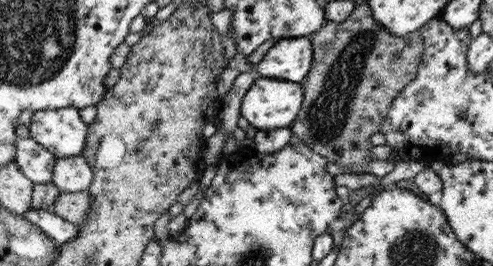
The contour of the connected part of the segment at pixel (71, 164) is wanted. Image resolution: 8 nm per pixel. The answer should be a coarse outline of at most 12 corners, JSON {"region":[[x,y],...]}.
{"region":[[82,155],[56,158],[51,182],[62,193],[86,191],[92,165]]}

